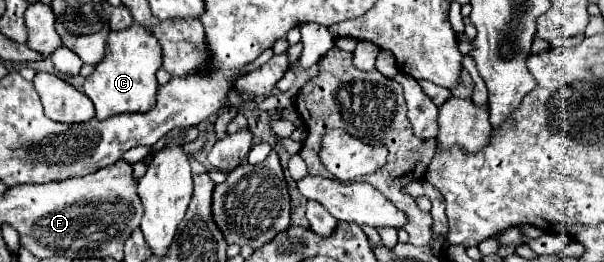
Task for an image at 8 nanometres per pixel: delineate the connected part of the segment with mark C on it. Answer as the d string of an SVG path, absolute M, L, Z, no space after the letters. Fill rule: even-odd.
M132 23L128 29L110 31L106 43L106 57L100 61L92 75L84 81L84 93L96 107L98 119L108 119L120 113L144 113L150 111L156 103L156 71L162 67L162 47L158 39L150 35L138 23Z

